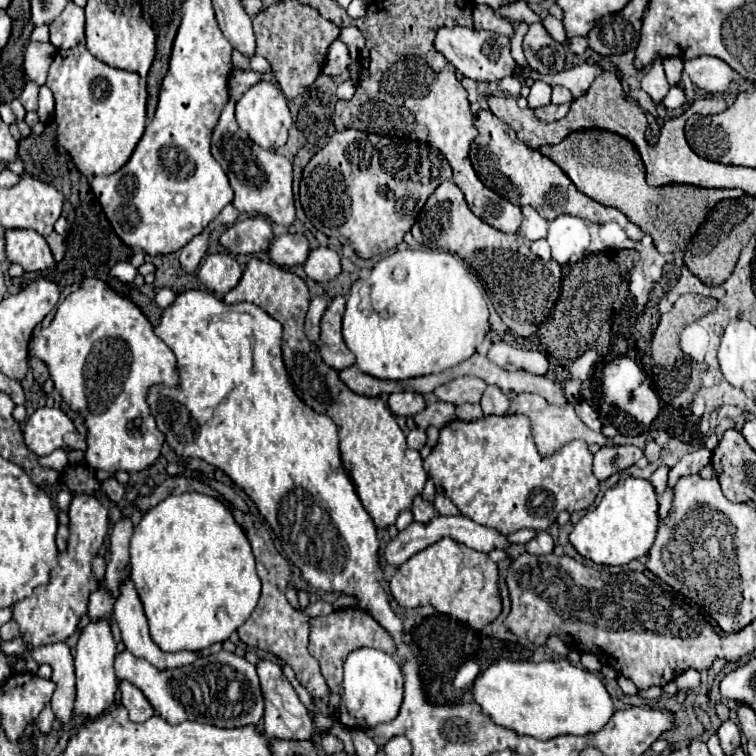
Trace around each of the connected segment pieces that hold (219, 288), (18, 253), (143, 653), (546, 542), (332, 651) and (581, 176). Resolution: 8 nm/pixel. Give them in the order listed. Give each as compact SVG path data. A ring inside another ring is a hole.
M226 252L206 256L198 270L200 282L218 296L224 296L226 292L230 292L238 284L240 276L242 276L240 264Z
M6 230L6 258L20 264L26 272L54 268L52 252L36 230Z
M128 578L122 584L122 594L116 598L116 604L114 604L114 620L120 626L126 650L130 650L138 658L148 660L158 670L186 666L198 658L196 652L190 652L190 650L166 654L156 646L156 642L150 638L148 620L144 616L140 598L134 590L134 584Z
M538 532L524 548L528 554L550 554L554 548L554 540L548 532Z
M342 608L342 610L334 610L328 616L318 616L312 618L312 630L310 630L310 654L320 662L320 670L322 676L326 678L326 684L332 692L340 694L342 692L342 664L344 664L344 656L348 656L348 652L362 648L362 646L372 646L378 648L386 654L396 652L396 642L390 636L388 630L384 630L366 610L362 608Z
M580 130L572 132L560 144L542 146L540 152L554 160L576 184L576 188L592 200L618 208L632 220L644 234L650 234L660 254L686 250L686 244L704 222L708 210L720 200L740 198L740 190L708 190L688 188L688 184L668 184L668 188L650 188L644 178L644 164L634 144L618 134L606 130Z

